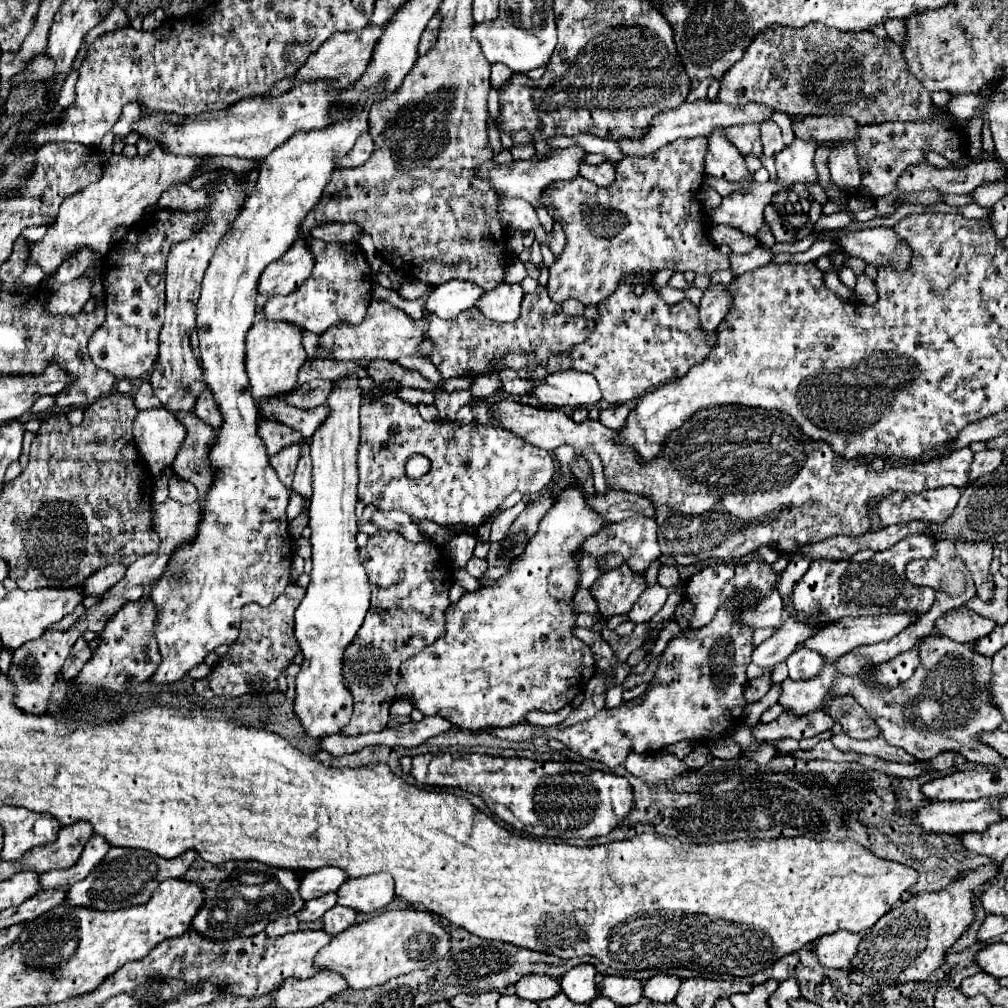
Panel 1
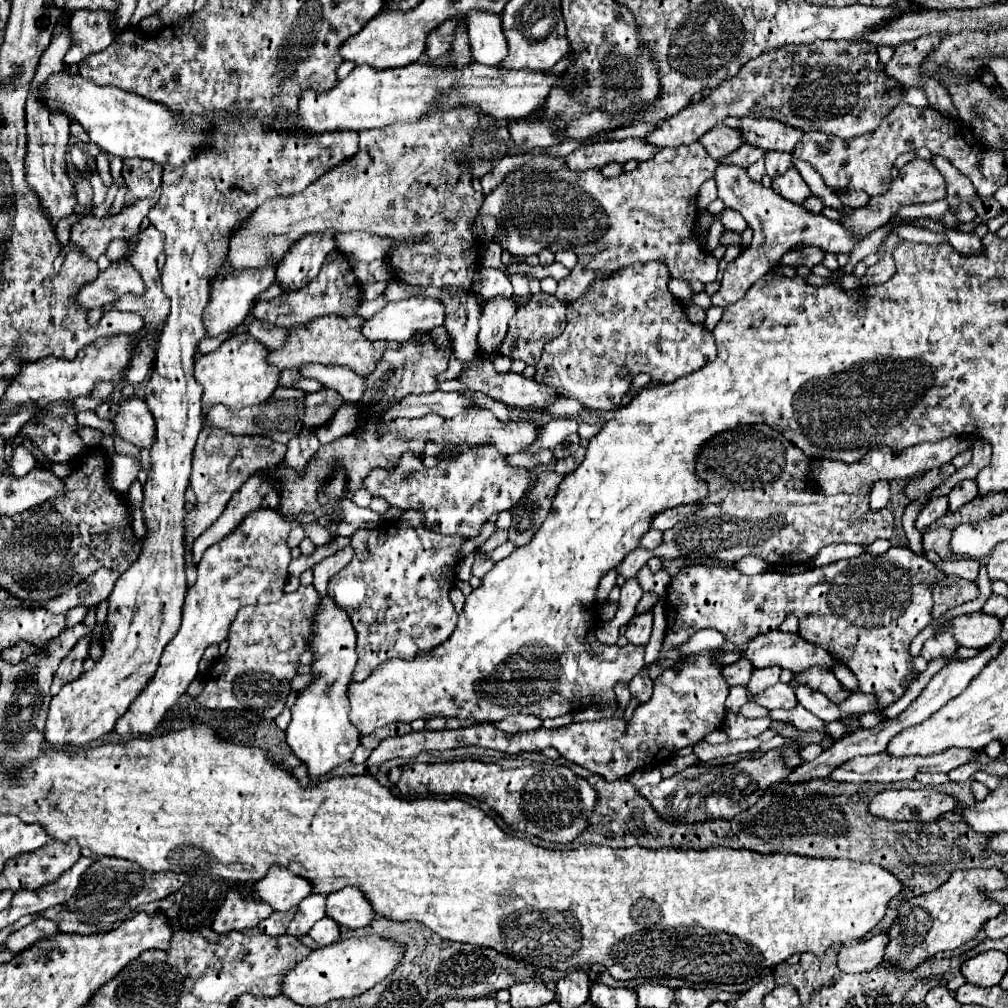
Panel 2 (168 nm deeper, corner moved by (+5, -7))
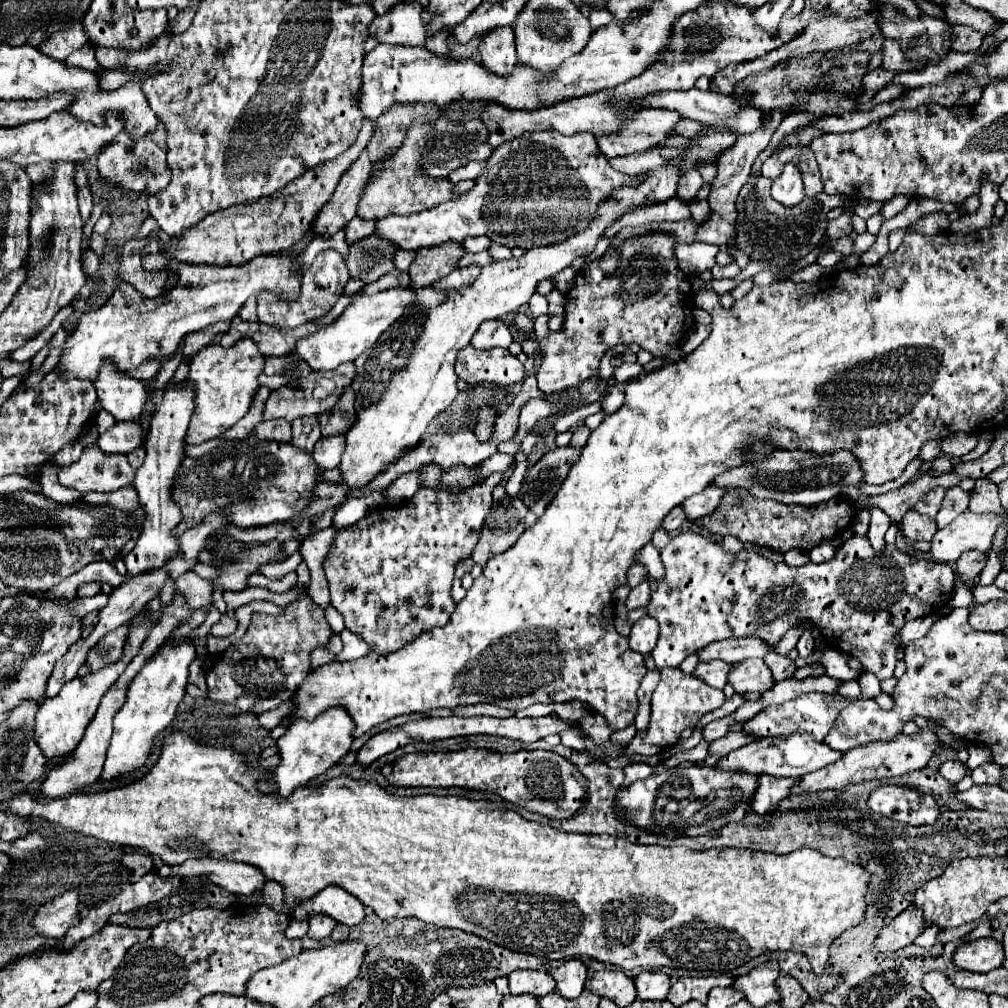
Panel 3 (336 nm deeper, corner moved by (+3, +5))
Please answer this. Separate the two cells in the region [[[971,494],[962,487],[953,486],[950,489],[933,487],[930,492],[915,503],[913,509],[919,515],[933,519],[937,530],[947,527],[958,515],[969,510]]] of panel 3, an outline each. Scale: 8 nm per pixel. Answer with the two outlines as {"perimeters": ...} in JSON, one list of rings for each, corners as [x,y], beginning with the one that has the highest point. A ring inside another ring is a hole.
{"perimeters":[[[[953,486],[947,489],[940,511],[938,511],[936,518],[933,519],[937,530],[947,527],[949,523],[958,518],[958,515],[969,510],[970,498],[969,491],[965,491],[962,487]]],[[[933,487],[930,492],[926,492],[926,495],[915,503],[913,509],[918,512],[919,515],[928,516],[930,519],[934,519],[938,511],[940,511],[945,494],[946,489],[942,487]]]]}

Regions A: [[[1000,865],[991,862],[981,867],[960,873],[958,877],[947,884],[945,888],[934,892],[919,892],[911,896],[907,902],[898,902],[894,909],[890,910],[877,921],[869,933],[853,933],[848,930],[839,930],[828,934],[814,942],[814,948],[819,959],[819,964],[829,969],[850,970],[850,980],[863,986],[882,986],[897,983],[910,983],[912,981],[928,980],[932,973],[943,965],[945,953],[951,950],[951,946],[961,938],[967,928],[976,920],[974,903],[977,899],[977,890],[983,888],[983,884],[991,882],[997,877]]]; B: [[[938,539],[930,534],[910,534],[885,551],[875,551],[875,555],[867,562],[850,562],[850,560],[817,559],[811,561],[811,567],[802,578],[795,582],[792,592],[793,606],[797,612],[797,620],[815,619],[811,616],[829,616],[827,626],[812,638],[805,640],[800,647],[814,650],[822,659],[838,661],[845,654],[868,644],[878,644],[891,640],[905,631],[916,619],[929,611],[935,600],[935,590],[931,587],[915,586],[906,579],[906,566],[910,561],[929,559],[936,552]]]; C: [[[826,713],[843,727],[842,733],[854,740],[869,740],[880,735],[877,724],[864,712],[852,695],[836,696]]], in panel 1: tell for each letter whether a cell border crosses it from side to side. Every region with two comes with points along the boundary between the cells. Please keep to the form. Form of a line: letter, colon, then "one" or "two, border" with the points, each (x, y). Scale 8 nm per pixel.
A: two, border (864, 935), (851, 961), (850, 970)
B: two, border (916, 618), (910, 612), (893, 612), (882, 613), (876, 616), (844, 616), (829, 622)
C: one

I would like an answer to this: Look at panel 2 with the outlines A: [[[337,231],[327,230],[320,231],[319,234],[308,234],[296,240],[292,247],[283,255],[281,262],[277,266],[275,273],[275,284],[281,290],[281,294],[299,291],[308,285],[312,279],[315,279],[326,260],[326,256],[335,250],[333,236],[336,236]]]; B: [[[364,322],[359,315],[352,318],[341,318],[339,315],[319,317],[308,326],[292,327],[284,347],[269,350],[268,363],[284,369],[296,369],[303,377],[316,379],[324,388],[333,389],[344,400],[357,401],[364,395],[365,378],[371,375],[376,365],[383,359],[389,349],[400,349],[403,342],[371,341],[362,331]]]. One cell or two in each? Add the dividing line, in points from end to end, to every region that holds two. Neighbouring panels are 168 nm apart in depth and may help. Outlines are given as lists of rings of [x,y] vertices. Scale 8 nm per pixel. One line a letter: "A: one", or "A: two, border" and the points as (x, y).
A: one
B: two, border (298, 369), (311, 363), (343, 365), (348, 366), (364, 378)

